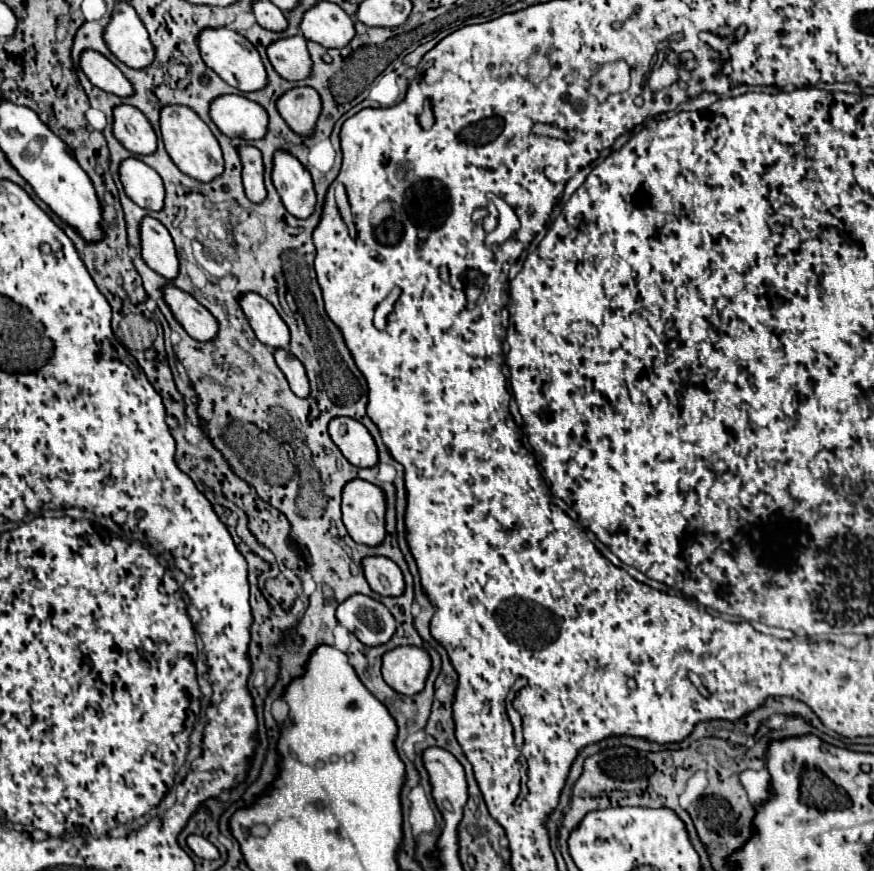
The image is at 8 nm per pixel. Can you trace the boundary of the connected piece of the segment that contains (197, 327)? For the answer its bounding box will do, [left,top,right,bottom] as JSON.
[161,284,217,342]

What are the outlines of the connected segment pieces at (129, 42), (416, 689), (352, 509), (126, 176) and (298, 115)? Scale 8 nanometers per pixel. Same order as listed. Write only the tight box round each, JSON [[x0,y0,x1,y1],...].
[[103,2,153,68],[383,646,431,696],[341,480,385,546],[119,158,163,210],[275,86,321,134]]

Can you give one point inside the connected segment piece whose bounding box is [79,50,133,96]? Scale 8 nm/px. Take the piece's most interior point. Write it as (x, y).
(104, 74)

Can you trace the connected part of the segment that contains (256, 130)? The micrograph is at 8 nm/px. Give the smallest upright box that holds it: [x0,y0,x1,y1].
[209,94,267,140]

